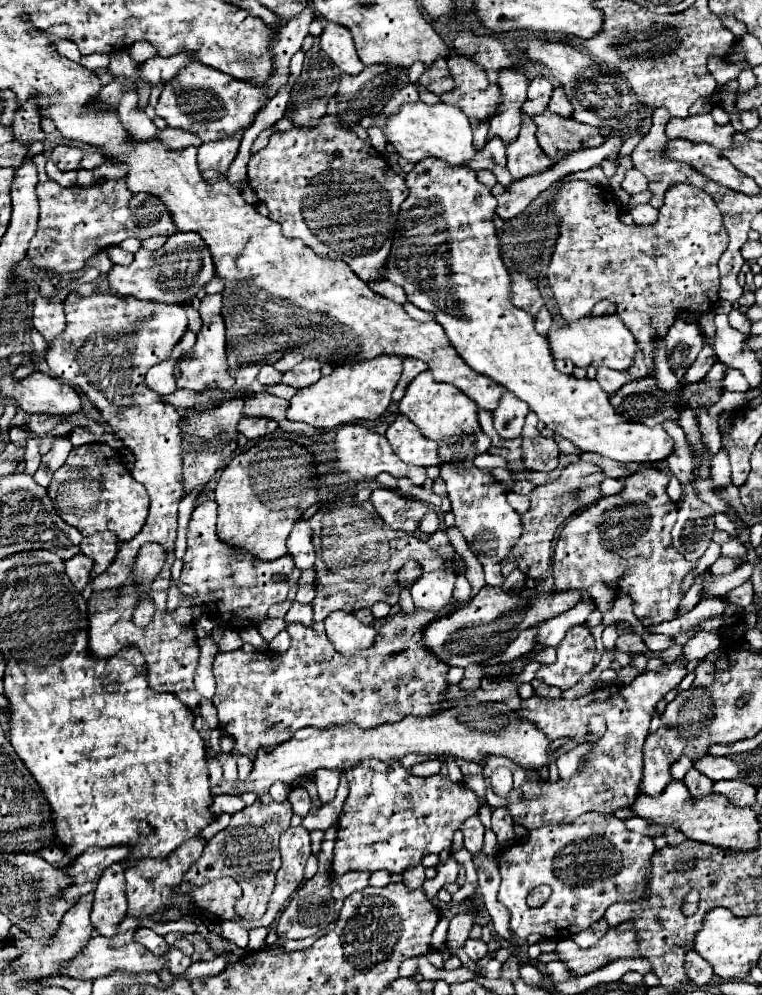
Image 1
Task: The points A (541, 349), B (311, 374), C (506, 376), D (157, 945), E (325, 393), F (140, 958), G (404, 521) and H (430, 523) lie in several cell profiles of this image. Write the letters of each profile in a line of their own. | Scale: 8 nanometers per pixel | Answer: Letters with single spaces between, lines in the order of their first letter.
A C
B
D
E
F
G
H

